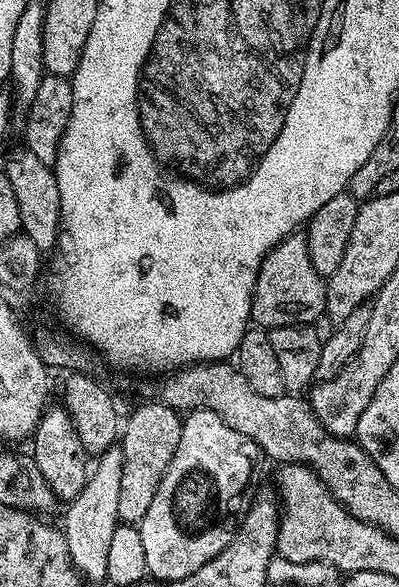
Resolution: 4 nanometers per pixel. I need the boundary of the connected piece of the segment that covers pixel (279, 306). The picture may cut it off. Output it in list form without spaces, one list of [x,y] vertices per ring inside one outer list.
[[[304,232],[284,237],[259,267],[251,303],[252,324],[266,331],[292,325],[312,325],[325,316],[325,283],[326,278],[321,277],[311,264]]]

